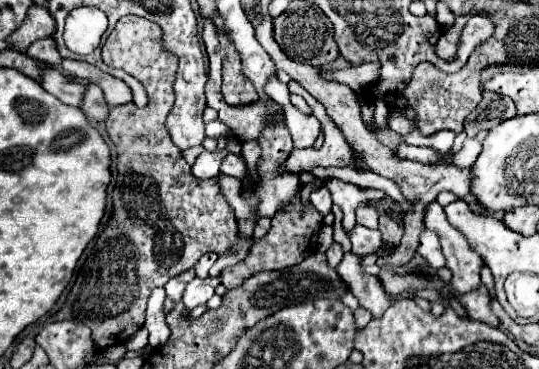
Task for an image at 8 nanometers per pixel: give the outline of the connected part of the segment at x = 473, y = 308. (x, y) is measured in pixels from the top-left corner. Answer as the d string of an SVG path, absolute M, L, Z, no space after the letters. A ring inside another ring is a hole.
M479 284L479 288L475 288L475 290L471 290L471 292L463 294L463 296L457 296L457 300L467 308L469 318L473 318L477 322L485 322L485 324L489 324L493 328L499 328L501 322L489 308L491 296L489 296L489 290L487 290L485 284Z

